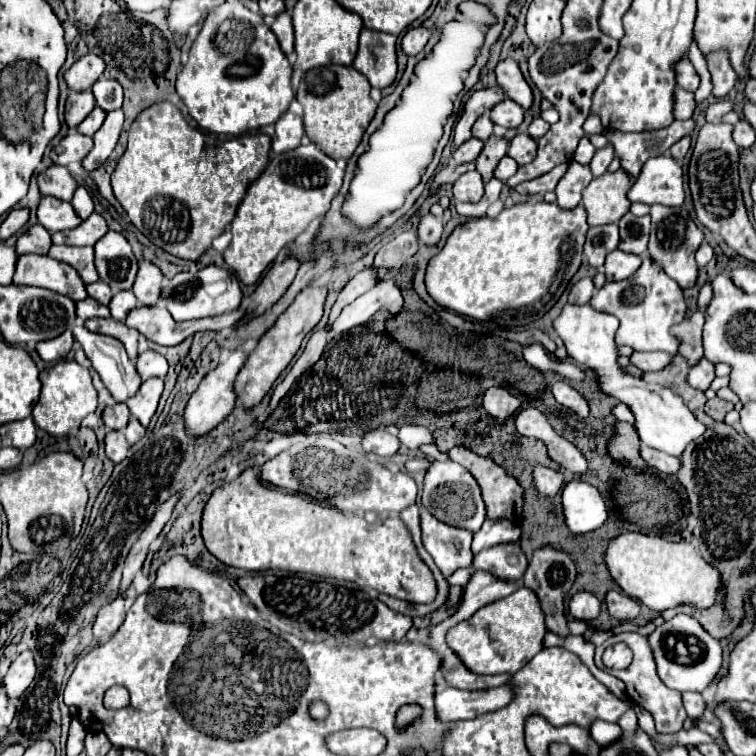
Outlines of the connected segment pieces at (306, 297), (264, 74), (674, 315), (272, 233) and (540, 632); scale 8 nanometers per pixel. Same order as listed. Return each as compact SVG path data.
M309 285L307 289L303 289L295 301L285 309L285 313L281 313L275 321L275 325L265 331L257 343L257 347L253 349L253 353L249 355L249 359L245 361L245 365L241 367L233 391L237 395L237 405L245 407L245 409L253 409L255 405L261 403L261 399L267 395L267 391L271 389L271 385L275 383L275 379L285 371L285 367L291 363L291 359L295 357L303 337L319 323L321 315L323 315L323 303L325 303L325 295L327 295L327 287L315 287Z
M225 1L207 15L199 37L189 51L189 61L177 75L177 93L201 129L211 133L241 135L275 123L275 119L287 111L293 99L291 65L283 55L275 33L263 23L261 15L251 13L243 3Z
M643 257L641 267L629 279L605 283L591 297L591 305L619 319L619 329L615 333L617 345L627 345L635 351L665 351L669 355L679 351L679 339L671 335L671 327L679 325L687 315L683 289L677 281L667 277L651 257Z
M315 143L309 145L301 145L289 153L283 155L273 155L269 165L265 167L263 175L249 185L245 199L241 201L239 209L237 209L237 217L231 223L231 233L233 239L229 243L229 247L223 253L225 263L229 265L231 271L237 273L237 277L241 279L241 283L245 285L253 285L257 283L257 279L261 277L261 273L273 263L273 259L277 257L277 253L291 241L297 239L297 235L301 235L309 223L321 215L325 215L329 211L331 199L337 195L337 191L341 189L343 183L343 171L335 165L335 161L331 157L327 157Z
M521 587L505 599L499 599L491 605L485 605L467 621L457 623L449 629L446 643L467 667L479 675L495 675L495 673L515 673L523 669L541 649L547 633L545 615L539 605L535 591Z

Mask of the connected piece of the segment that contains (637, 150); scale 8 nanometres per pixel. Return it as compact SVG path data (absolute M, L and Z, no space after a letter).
M675 121L663 131L643 131L643 133L621 133L621 131L603 131L603 135L613 145L615 153L621 159L621 167L637 177L643 163L655 155L665 155L673 143L683 135L693 133L695 121Z

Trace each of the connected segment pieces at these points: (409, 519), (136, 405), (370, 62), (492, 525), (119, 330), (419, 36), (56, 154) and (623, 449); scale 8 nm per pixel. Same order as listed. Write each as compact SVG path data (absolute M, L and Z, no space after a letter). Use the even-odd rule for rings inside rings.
M407 507L407 511L401 511L399 515L407 529L411 531L413 539L421 539L421 529L419 529L419 509L417 507Z
M161 377L145 379L141 383L139 391L131 399L125 401L127 407L129 407L129 411L139 419L139 423L143 423L143 427L147 427L149 421L151 421L151 417L155 415L161 391L163 391L163 379Z
M363 29L359 35L359 51L353 59L353 67L363 73L371 87L383 89L395 81L395 35Z
M487 519L483 527L473 535L473 553L479 553L481 549L499 543L519 541L519 537L521 537L521 529L511 519Z
M99 317L87 319L85 321L85 327L89 331L93 331L93 333L103 333L103 335L111 335L111 337L119 339L125 345L129 359L135 361L135 355L137 355L137 339L139 339L139 333L137 331L131 331L125 323L115 321L111 317L107 317L107 319L99 319Z
M417 27L417 29L407 31L407 35L403 37L401 47L403 47L405 55L417 55L427 45L427 39L429 39L429 31L423 29L423 27Z
M71 129L49 153L51 161L57 165L69 165L83 161L83 157L91 151L93 139L87 135L81 135L77 129Z
M617 423L617 435L609 441L609 453L615 461L631 461L633 465L647 467L643 457L639 455L639 435L631 423Z

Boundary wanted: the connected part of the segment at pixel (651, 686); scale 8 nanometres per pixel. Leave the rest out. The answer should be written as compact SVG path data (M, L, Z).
M619 633L619 635L611 635L609 637L609 645L623 641L631 651L633 651L633 661L627 669L623 671L611 671L611 675L615 675L617 679L621 679L625 683L625 695L639 707L647 709L653 719L655 719L655 727L659 733L675 733L683 729L683 721L687 719L683 701L681 701L681 693L673 691L669 687L663 685L663 681L659 679L657 671L655 671L655 661L653 661L653 651L649 647L647 637L639 635L639 633Z

